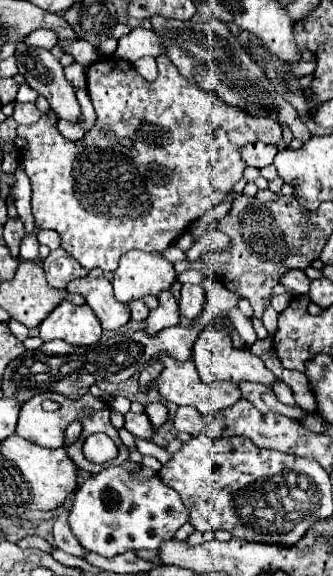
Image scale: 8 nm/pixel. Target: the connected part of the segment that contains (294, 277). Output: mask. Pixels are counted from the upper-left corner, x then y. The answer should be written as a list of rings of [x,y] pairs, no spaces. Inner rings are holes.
[[[292,269],[292,271],[286,271],[280,279],[280,283],[292,291],[294,295],[306,295],[308,293],[308,285],[310,285],[310,279],[304,275],[304,271],[298,271],[298,269]]]

